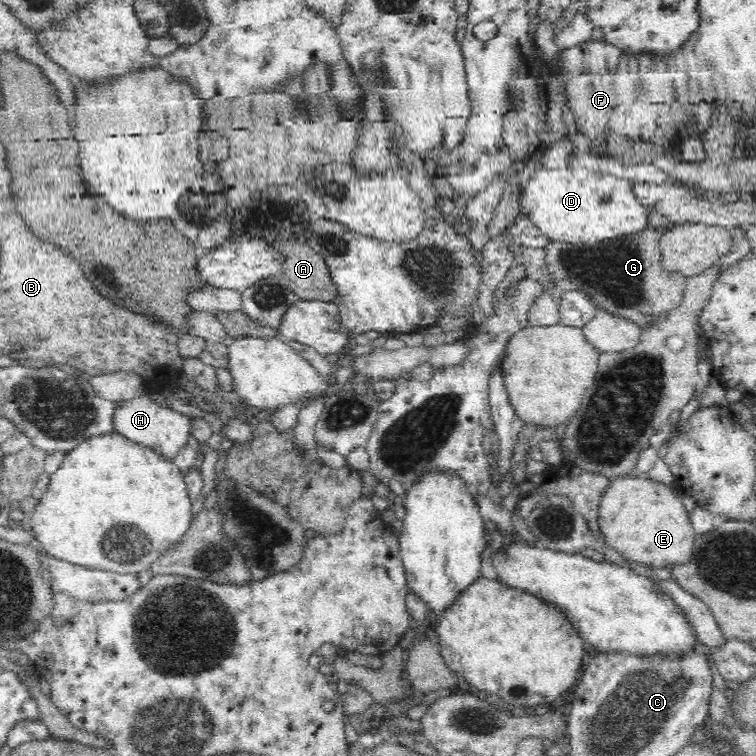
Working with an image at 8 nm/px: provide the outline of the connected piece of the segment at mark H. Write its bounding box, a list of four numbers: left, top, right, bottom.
[113,394,191,460]

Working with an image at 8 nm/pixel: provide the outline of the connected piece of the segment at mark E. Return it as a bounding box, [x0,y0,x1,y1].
[599,476,697,569]

